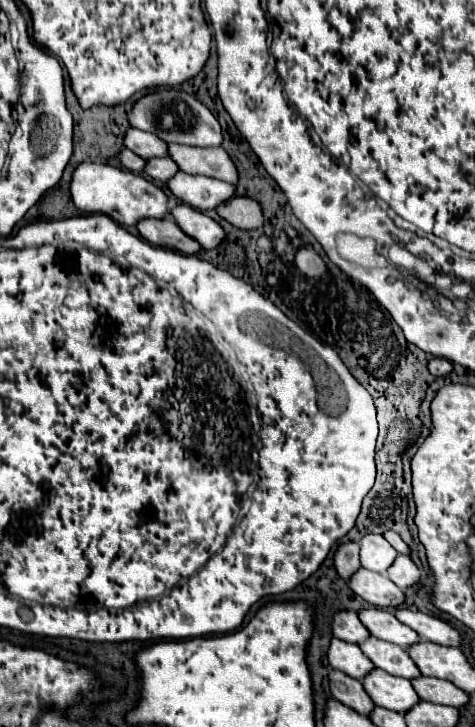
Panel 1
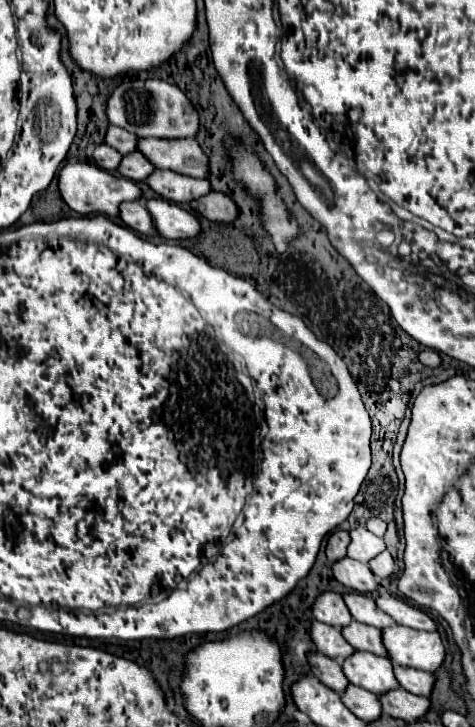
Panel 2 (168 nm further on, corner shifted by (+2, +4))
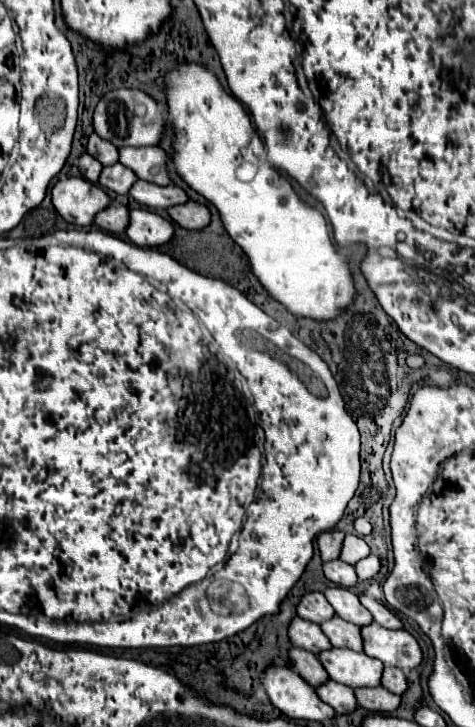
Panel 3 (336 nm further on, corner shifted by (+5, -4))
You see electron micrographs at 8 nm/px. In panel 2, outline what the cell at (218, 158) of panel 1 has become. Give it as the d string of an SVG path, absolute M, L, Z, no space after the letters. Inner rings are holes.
M141 139L139 151L157 169L171 169L189 177L209 175L209 159L195 139Z

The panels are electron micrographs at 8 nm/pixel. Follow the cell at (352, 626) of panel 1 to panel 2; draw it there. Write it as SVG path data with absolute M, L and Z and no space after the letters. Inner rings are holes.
M327 591L317 597L317 601L313 605L313 615L317 621L327 623L337 629L343 629L345 625L349 625L353 621L343 597L333 591Z

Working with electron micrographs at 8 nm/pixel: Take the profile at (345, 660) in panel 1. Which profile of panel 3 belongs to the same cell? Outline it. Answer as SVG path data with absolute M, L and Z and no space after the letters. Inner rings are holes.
M294 617L290 621L288 637L290 637L290 643L294 647L306 649L306 651L310 651L314 655L318 655L320 651L332 647L330 641L328 641L328 637L322 633L322 629L316 623L306 621L306 619L300 619L300 617Z

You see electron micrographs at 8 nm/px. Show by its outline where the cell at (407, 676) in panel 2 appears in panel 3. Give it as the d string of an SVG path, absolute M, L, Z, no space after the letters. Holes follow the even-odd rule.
M384 667L382 671L382 681L380 681L382 687L386 687L388 691L396 693L396 695L402 695L406 691L406 679L404 679L404 673L402 669L398 667Z

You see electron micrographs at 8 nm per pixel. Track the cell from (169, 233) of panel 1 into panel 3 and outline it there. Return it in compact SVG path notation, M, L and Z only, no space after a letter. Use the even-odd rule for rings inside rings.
M110 203L106 209L98 211L98 215L94 217L94 225L106 233L120 237L124 235L124 229L128 225L128 209L120 203Z

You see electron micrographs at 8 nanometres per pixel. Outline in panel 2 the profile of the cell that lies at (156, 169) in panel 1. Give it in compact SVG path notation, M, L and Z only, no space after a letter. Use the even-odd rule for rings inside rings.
M137 151L137 153L125 155L117 171L119 171L123 177L131 179L131 181L145 181L145 179L149 177L149 173L155 171L155 167L153 167L153 163L151 163L145 155L141 155L141 153Z

